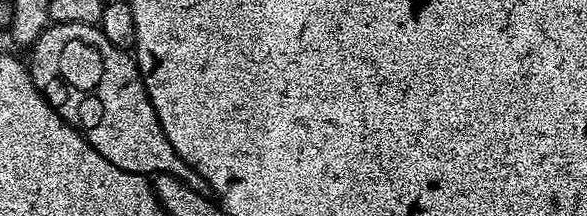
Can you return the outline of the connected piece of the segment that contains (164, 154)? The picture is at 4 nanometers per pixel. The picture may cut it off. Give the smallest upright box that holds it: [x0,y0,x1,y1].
[30,23,186,176]

